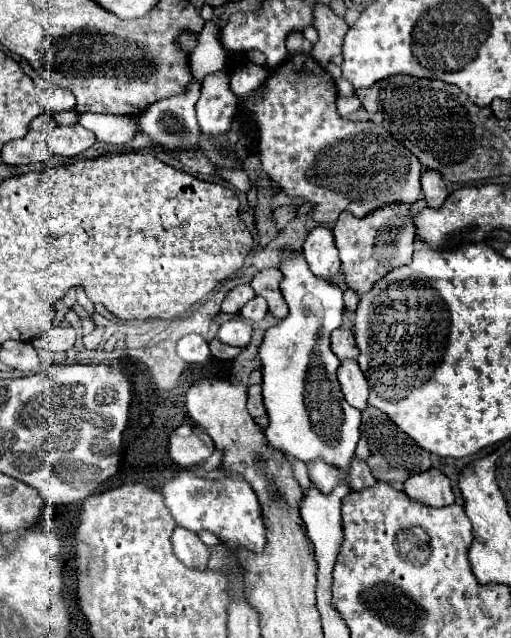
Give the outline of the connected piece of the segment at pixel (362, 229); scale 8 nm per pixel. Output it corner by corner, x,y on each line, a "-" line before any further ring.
392,202
372,210
364,218
356,218
350,212
342,212
334,222
334,238
340,250
342,270
346,272
346,284
358,294
366,294
376,280
380,280
388,270
408,264
412,260
416,226
414,226
414,206
406,202

